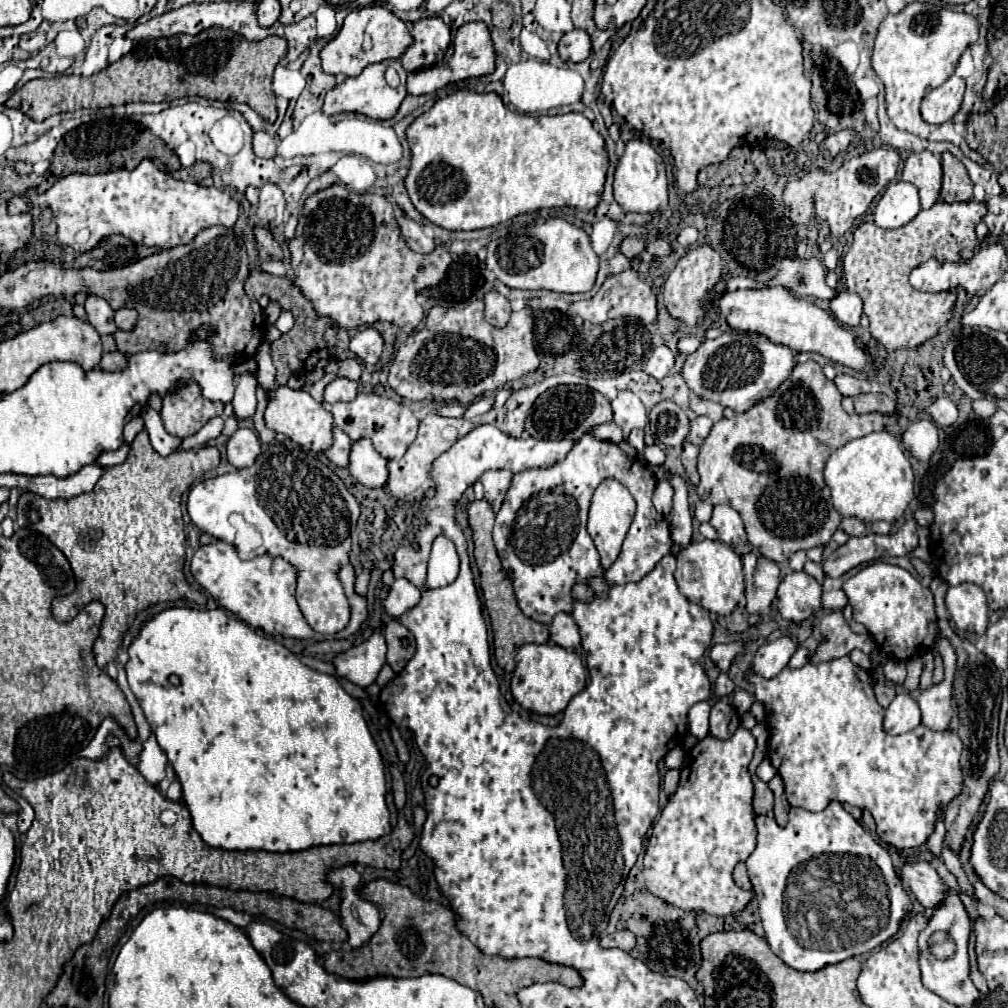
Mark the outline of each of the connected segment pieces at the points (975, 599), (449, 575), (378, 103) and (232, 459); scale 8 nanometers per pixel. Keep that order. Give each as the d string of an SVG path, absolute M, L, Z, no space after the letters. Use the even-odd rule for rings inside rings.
M977 584L949 586L945 606L959 630L983 634L987 630L987 600Z
M437 536L433 542L431 568L425 580L425 590L447 586L457 578L457 574L459 574L459 556L455 544L445 536Z
M383 60L383 62L371 64L371 66L367 66L359 76L347 78L345 82L341 82L341 84L337 84L333 90L329 90L327 96L325 96L323 112L325 112L325 114L359 112L359 114L365 114L365 116L375 118L375 120L389 120L389 118L395 116L399 104L401 104L403 98L407 96L405 80L407 80L407 72L405 72L405 68L401 66L399 60ZM387 66L395 66L395 70L399 72L399 76L401 76L401 86L399 86L399 88L391 88L391 86L385 82L385 70L387 70Z
M239 428L227 442L227 460L235 468L247 468L261 452L257 434L251 428Z

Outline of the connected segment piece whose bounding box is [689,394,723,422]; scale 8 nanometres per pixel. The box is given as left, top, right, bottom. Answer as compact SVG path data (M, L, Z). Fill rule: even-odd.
M691 396L691 410L695 414L703 414L703 416L709 416L713 422L719 422L723 418L723 406L713 402L713 400L705 400L705 398L699 398L699 396Z

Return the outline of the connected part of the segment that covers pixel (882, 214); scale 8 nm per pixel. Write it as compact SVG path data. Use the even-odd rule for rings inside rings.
M905 180L891 182L875 206L873 222L879 228L895 230L909 224L919 214L919 210L921 204L917 188Z

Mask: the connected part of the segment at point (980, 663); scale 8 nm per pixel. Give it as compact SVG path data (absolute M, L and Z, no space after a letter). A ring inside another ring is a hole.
M938 620L938 630L942 637L947 638L955 652L957 652L957 672L953 682L953 696L959 708L959 738L963 740L963 754L961 754L961 770L965 776L963 794L955 798L945 816L945 846L959 854L961 846L965 844L965 834L969 832L973 818L987 794L991 778L999 772L999 752L997 752L997 726L999 726L999 706L1001 706L1001 676L995 664L979 652L971 642L963 640L963 648L959 646L961 640L953 632L948 620Z

